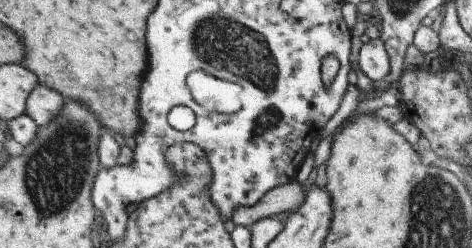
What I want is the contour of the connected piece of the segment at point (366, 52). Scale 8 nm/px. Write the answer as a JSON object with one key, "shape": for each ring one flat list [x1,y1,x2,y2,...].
{"shape":[[371,39,363,44,358,55,359,67,373,82,382,81,391,70,390,56,381,39]]}

